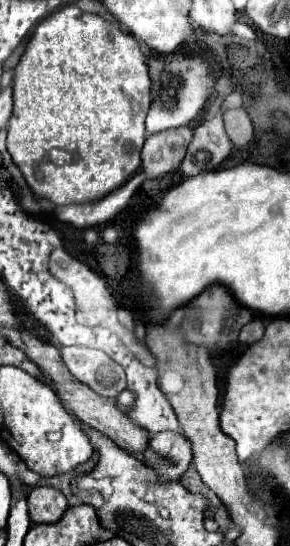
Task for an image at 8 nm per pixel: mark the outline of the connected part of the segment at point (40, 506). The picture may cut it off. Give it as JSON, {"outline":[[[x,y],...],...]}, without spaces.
{"outline":[[[51,486],[33,488],[27,494],[27,500],[29,500],[29,516],[31,516],[31,522],[35,524],[39,522],[53,524],[63,516],[67,508],[67,500],[61,494],[61,490],[55,490]]]}

